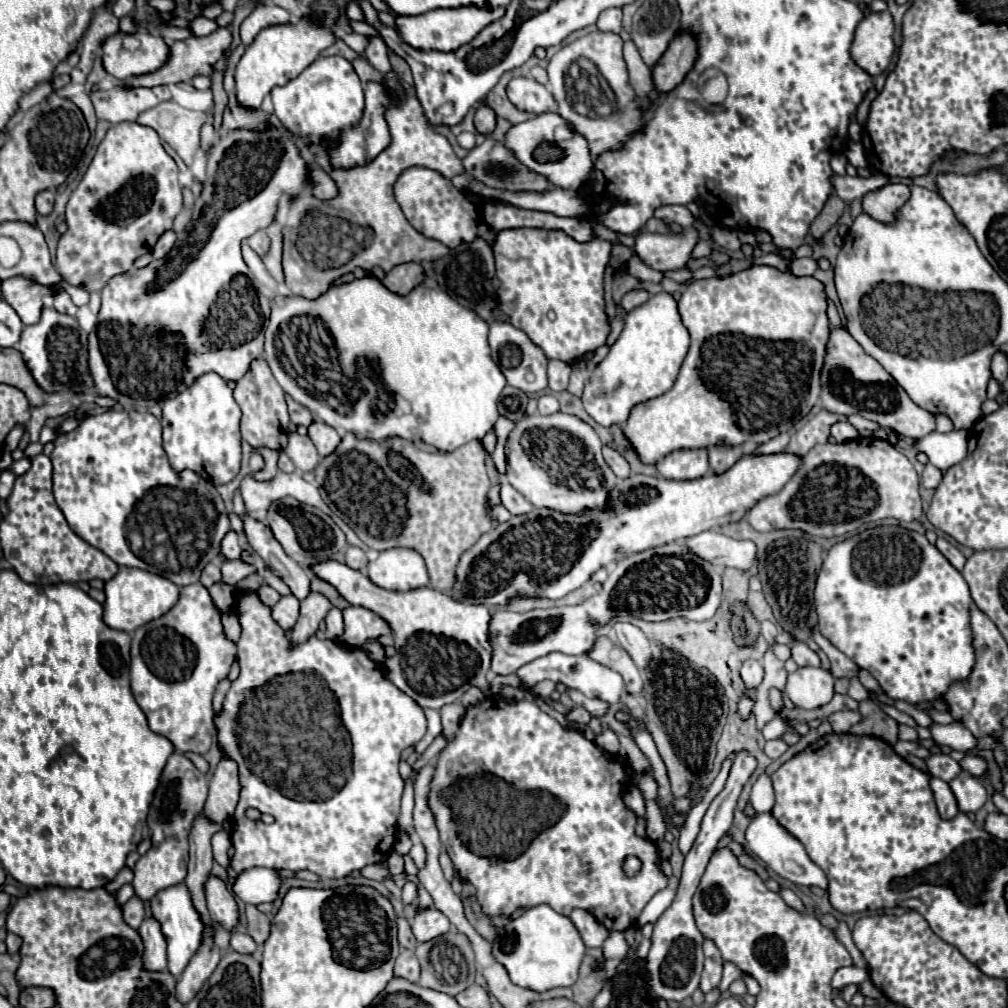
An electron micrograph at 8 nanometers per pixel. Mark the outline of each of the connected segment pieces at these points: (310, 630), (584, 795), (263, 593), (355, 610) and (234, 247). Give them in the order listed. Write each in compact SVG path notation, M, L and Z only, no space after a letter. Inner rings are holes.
M312 591L308 595L308 599L300 601L300 619L292 629L290 641L292 643L302 643L308 637L312 637L330 609L332 609L332 603L324 595Z
M492 695L492 697L486 697L484 701L480 701L478 705L466 709L466 715L464 715L460 729L456 733L456 739L450 741L446 745L446 749L438 755L436 773L434 773L434 779L430 785L430 809L436 815L440 839L444 843L456 871L460 873L460 877L466 877L468 881L472 881L472 885L476 887L476 897L478 897L484 913L488 913L492 917L512 915L520 907L528 909L528 907L534 907L540 903L548 903L554 911L558 911L562 915L570 915L572 909L590 911L606 929L624 931L632 925L634 919L638 919L640 911L650 901L650 897L668 885L666 875L658 869L656 845L648 839L636 837L636 833L634 833L636 813L632 809L628 809L622 801L622 789L628 785L628 781L630 781L630 769L628 769L626 761L622 761L620 757L612 757L610 753L606 753L604 749L594 745L594 741L588 741L580 731L576 731L572 727L562 727L554 717L544 713L536 703L508 701L504 697ZM628 855L636 855L642 861L642 869L634 877L628 877L622 871L622 861Z
M262 585L262 587L258 589L258 595L260 595L260 599L262 599L268 607L272 607L272 605L276 605L276 603L280 601L280 593L278 593L276 589L272 589L270 585Z
M346 607L344 609L344 635L340 641L348 647L362 647L368 639L390 633L388 623L376 613L364 607Z
M274 127L264 133L238 129L216 141L208 153L204 193L194 203L194 215L186 227L186 239L178 239L164 259L154 259L144 269L130 269L128 273L116 275L102 289L98 325L88 335L88 369L100 397L110 397L116 403L130 407L148 407L152 399L160 401L176 397L190 387L196 377L208 371L218 373L226 381L238 381L250 369L250 361L260 357L264 349L264 333L260 329L254 337L244 337L244 341L236 345L218 345L210 339L204 325L218 293L230 285L236 275L250 277L250 269L244 265L240 255L242 239L250 237L258 229L266 229L272 223L278 211L280 193L296 197L304 187L308 187L306 161L300 157L294 137L286 129Z

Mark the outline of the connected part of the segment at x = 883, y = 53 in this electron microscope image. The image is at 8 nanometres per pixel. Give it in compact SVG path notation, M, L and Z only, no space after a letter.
M888 11L870 13L856 27L850 55L854 63L872 77L880 75L892 59L894 53L892 31L894 23Z

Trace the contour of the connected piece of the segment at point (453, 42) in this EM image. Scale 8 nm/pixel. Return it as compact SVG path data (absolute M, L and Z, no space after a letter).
M458 7L458 9L436 9L426 11L424 15L414 17L396 17L398 33L404 43L412 45L414 49L436 49L436 51L454 51L464 43L470 43L486 25L500 19L504 15L502 7L496 9L478 9L478 7Z

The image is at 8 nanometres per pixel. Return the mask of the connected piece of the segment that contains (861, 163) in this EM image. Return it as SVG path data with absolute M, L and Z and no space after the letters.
M851 143L845 152L845 155L848 157L848 161L854 165L854 167L865 168L868 166L863 146L860 143Z

